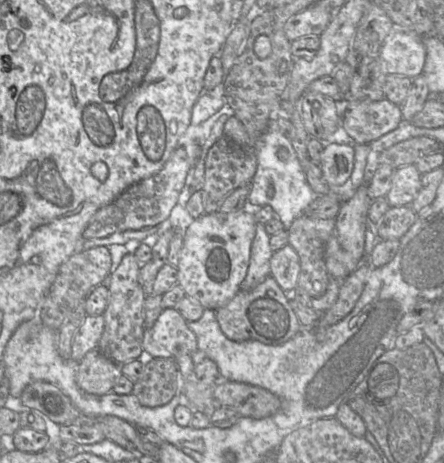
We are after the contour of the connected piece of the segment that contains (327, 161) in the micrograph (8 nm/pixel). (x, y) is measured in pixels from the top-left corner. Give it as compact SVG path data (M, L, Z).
M336 143L325 144L320 166L323 176L330 186L342 186L353 171L353 146Z

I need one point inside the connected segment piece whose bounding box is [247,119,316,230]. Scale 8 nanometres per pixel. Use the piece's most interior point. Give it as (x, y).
(292, 195)

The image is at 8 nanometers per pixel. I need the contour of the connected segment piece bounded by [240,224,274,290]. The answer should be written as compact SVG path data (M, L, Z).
M257 224L251 245L249 267L240 289L249 290L271 275L270 260L274 252L270 247L270 236L264 224Z

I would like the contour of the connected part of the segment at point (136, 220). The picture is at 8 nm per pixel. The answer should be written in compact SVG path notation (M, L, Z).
M176 147L164 166L154 175L142 179L123 191L113 202L101 207L90 219L87 227L82 233L82 238L104 238L116 232L126 230L137 230L145 227L156 226L168 219L171 210L177 204L179 196L185 185L189 184L189 173L191 171L190 158L183 147Z

